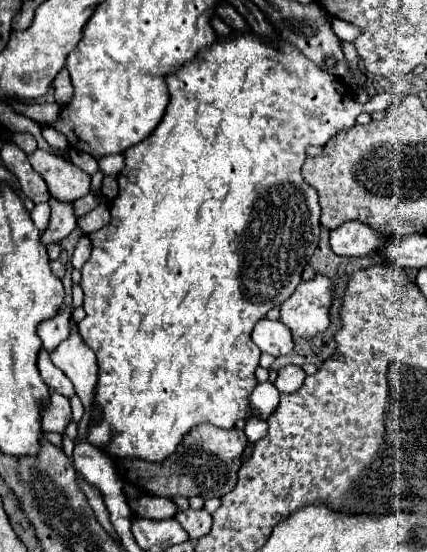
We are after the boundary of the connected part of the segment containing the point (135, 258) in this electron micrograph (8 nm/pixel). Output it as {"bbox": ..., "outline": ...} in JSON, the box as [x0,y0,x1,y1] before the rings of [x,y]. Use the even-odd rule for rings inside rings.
{"bbox":[78,33,398,463],"outline":[[[234,33],[234,37],[218,39],[212,47],[202,49],[198,57],[182,65],[174,75],[166,77],[170,91],[170,105],[154,133],[124,151],[126,165],[118,177],[118,195],[110,203],[110,223],[102,229],[88,233],[92,243],[92,255],[82,267],[82,289],[84,289],[84,311],[86,317],[78,323],[78,331],[84,343],[96,353],[98,359],[98,385],[94,391],[94,403],[102,409],[100,419],[86,427],[86,441],[104,449],[108,447],[108,457],[124,459],[138,457],[144,461],[162,463],[174,453],[184,435],[202,423],[212,423],[216,427],[234,427],[238,419],[246,421],[246,435],[250,443],[260,441],[266,435],[268,423],[254,415],[250,405],[250,393],[256,387],[256,367],[260,363],[260,349],[250,341],[250,333],[258,319],[264,319],[272,307],[280,307],[300,283],[300,275],[314,255],[320,239],[320,203],[314,187],[306,185],[300,169],[306,159],[308,145],[324,145],[336,133],[350,129],[360,113],[386,111],[388,105],[398,103],[398,97],[390,93],[374,95],[368,103],[358,103],[350,87],[338,77],[318,69],[308,57],[302,57],[292,45],[278,39],[276,45],[268,45],[256,39],[254,33]]]}

